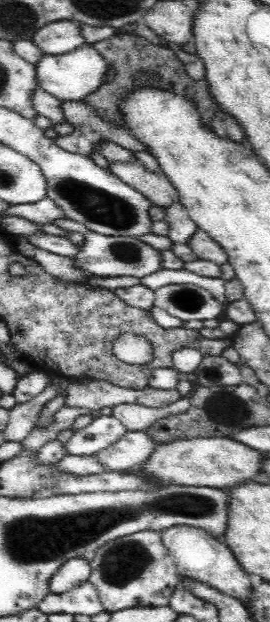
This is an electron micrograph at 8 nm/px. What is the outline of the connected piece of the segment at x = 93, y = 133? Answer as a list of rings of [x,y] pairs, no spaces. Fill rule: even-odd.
[[[60,101],[61,110],[63,111],[63,118],[65,118],[66,122],[69,122],[73,125],[73,132],[69,135],[65,136],[55,136],[53,139],[53,144],[55,146],[59,146],[59,148],[63,148],[63,150],[67,152],[73,152],[73,154],[89,157],[92,154],[93,143],[95,141],[101,142],[101,139],[106,139],[106,141],[111,141],[128,149],[129,151],[137,152],[137,151],[146,151],[150,153],[150,149],[141,143],[137,138],[135,138],[131,133],[127,132],[127,130],[123,130],[121,128],[117,128],[115,126],[109,126],[105,120],[101,120],[89,105],[83,104],[80,101]]]

